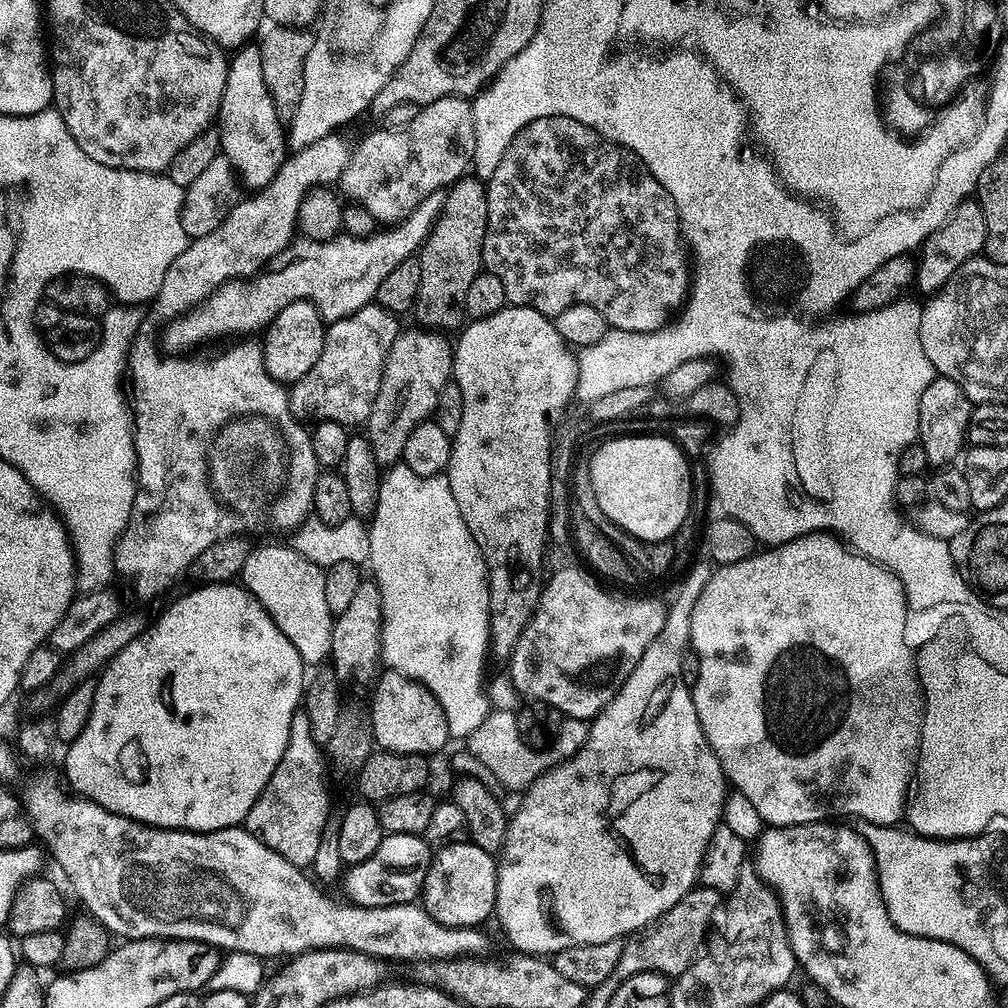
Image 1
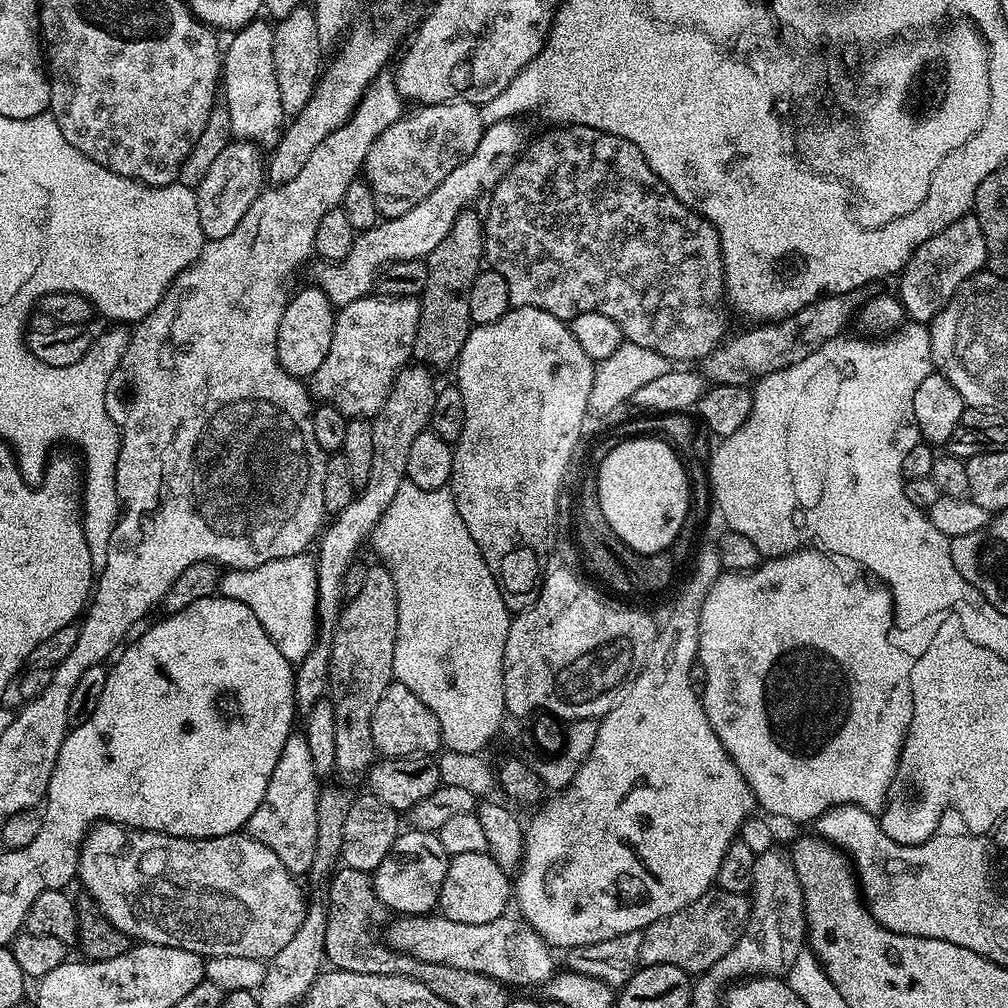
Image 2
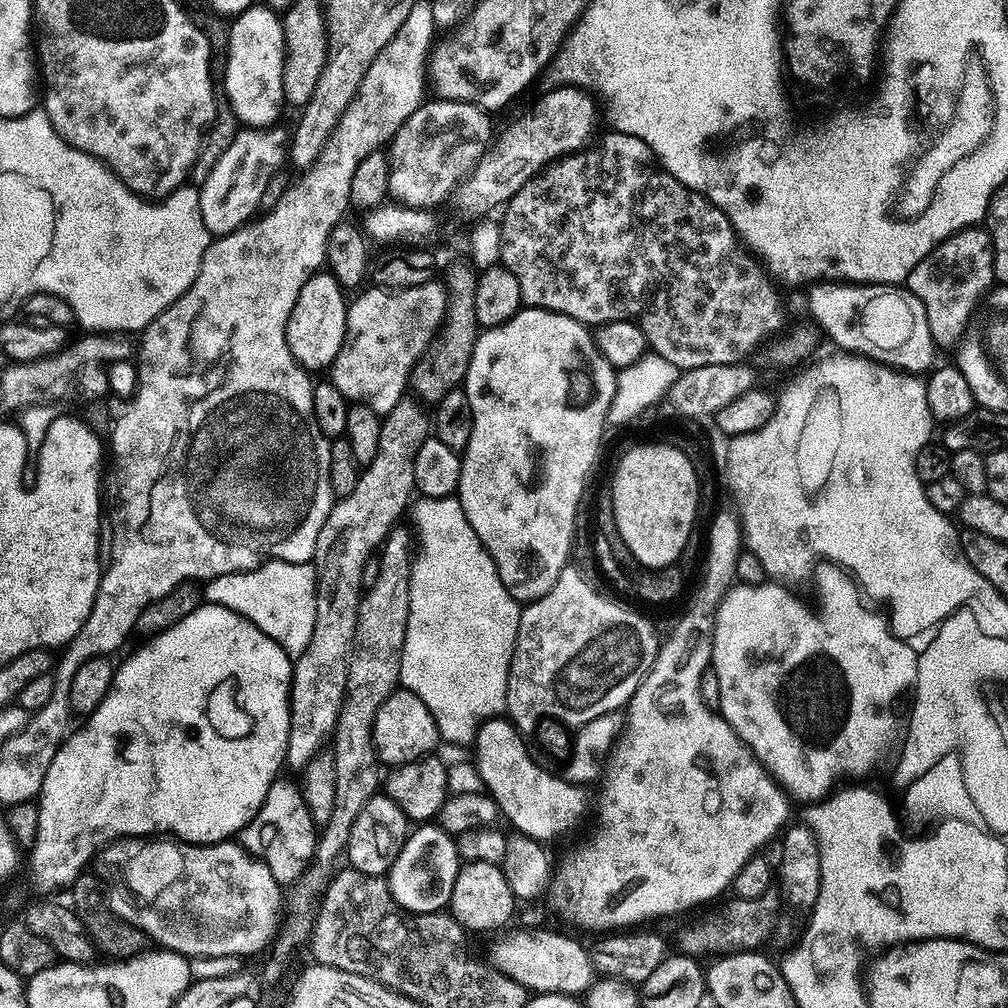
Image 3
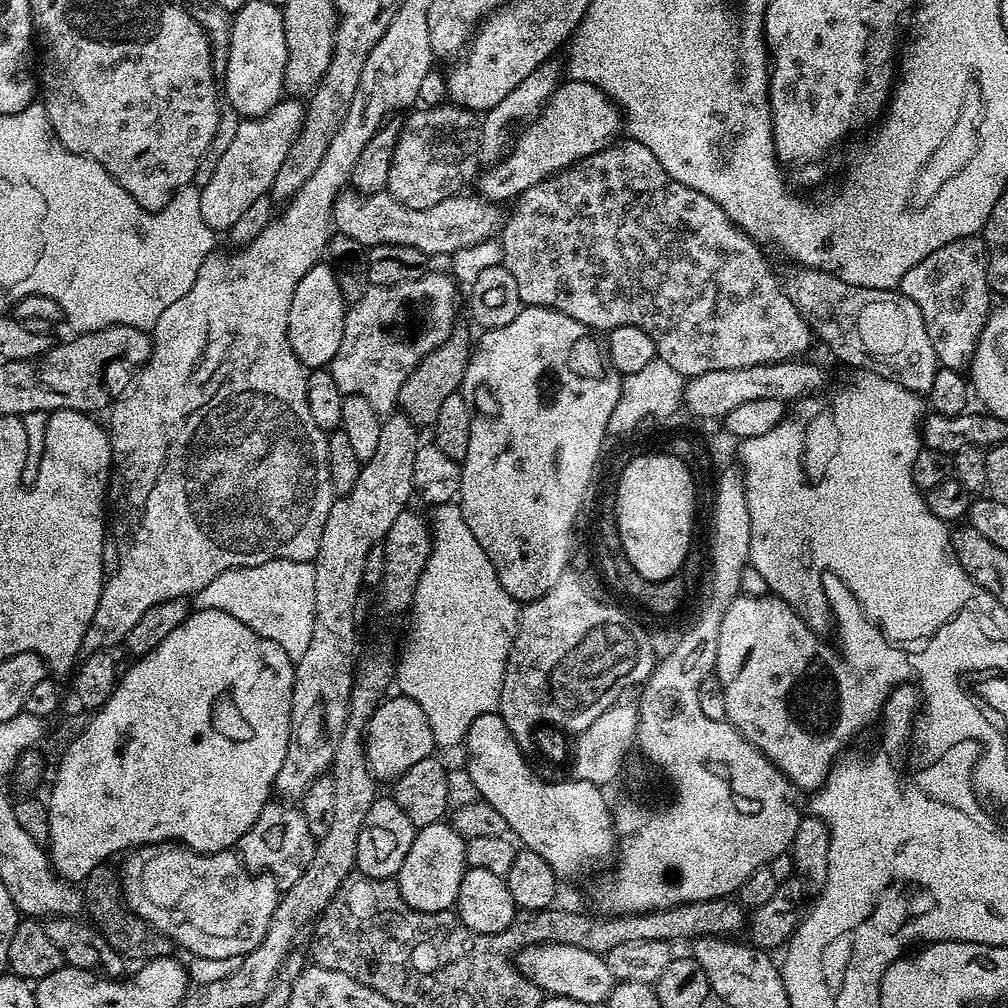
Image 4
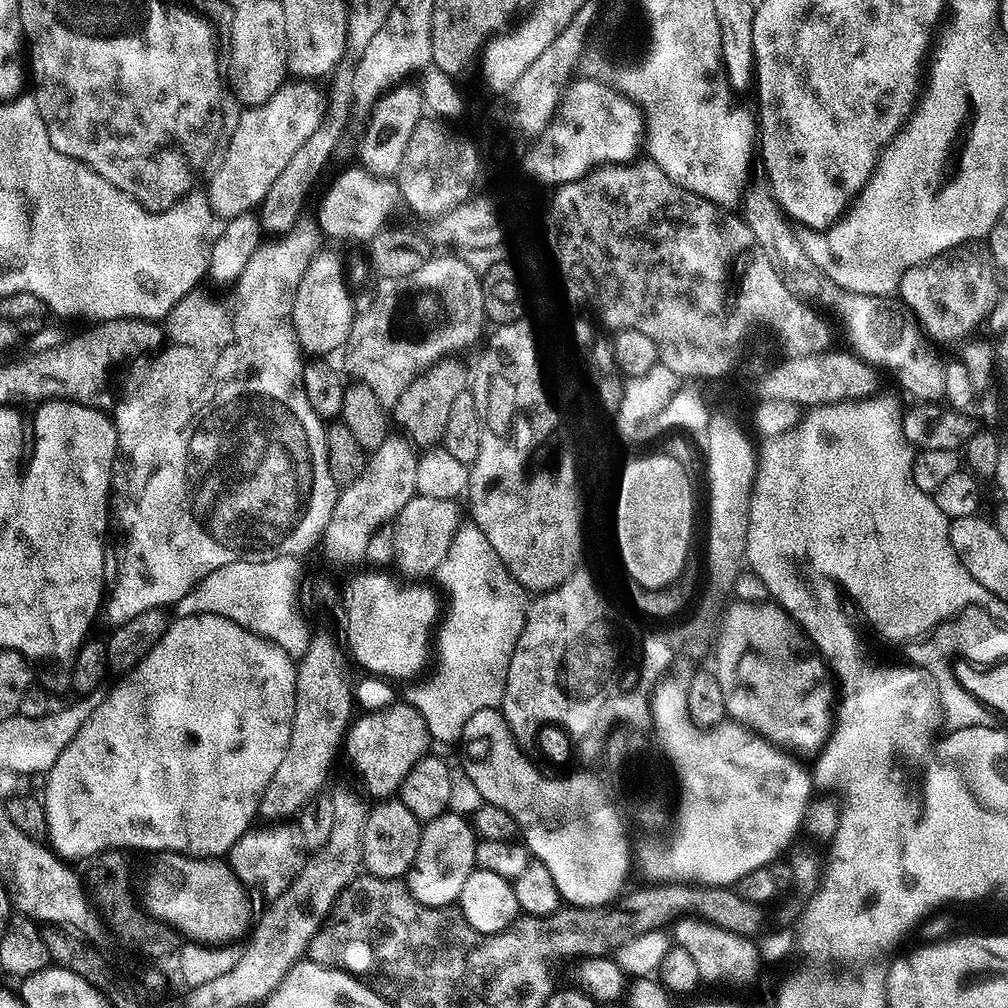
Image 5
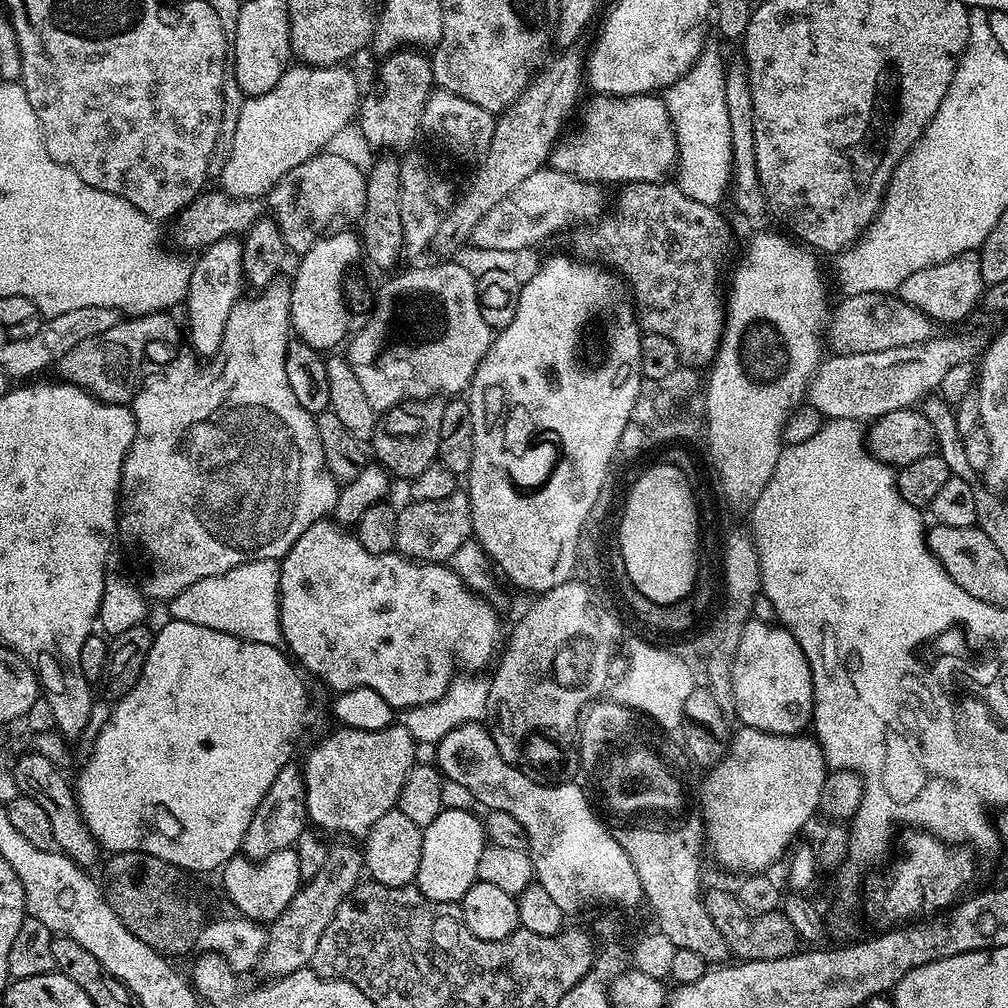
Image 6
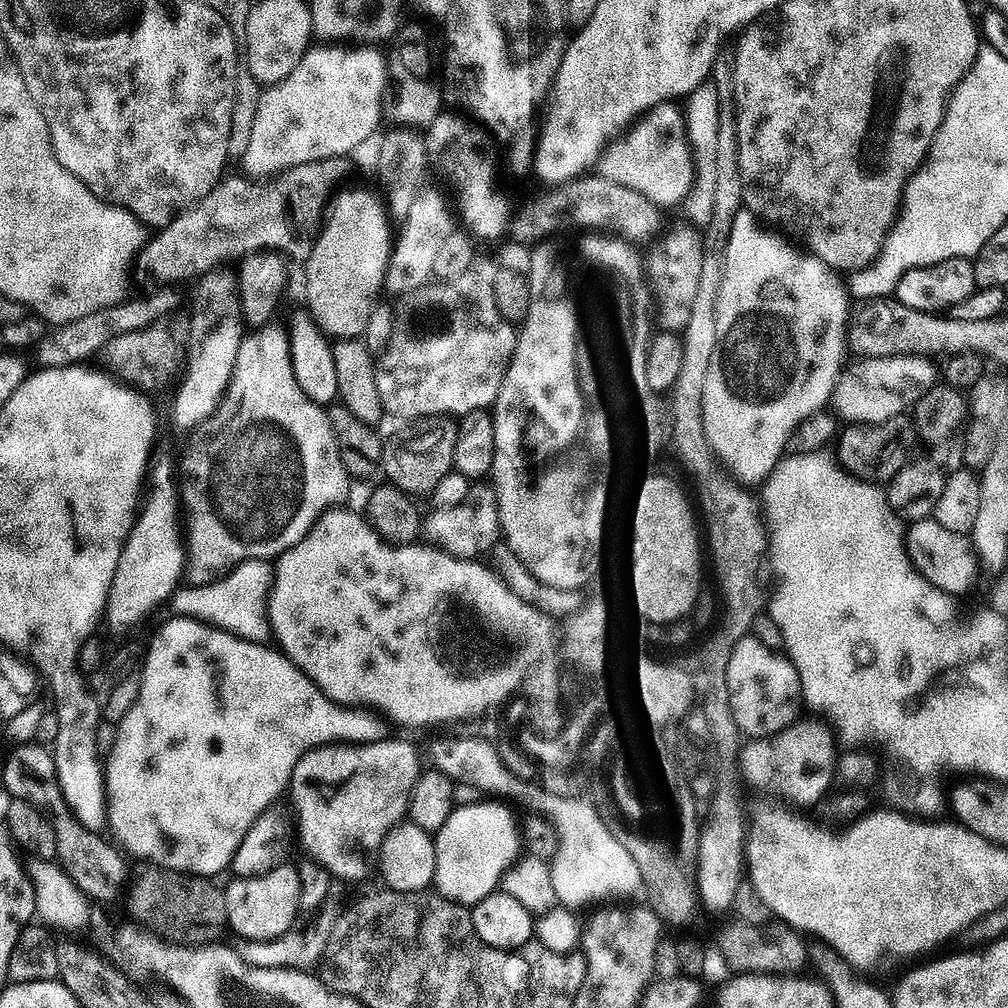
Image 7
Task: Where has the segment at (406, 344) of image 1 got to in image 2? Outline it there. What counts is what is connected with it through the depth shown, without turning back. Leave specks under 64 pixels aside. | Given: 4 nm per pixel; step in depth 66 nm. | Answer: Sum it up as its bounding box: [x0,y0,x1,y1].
[314,366,438,629]

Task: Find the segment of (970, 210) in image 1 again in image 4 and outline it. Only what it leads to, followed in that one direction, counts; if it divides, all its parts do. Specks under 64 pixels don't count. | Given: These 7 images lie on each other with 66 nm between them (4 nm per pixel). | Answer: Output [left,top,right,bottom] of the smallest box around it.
[898,235,990,370]

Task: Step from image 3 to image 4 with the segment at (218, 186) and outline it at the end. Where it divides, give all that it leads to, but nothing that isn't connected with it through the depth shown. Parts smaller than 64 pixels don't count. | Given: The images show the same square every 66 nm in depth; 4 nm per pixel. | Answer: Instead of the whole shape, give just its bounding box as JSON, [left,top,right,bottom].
[200,98,305,229]

